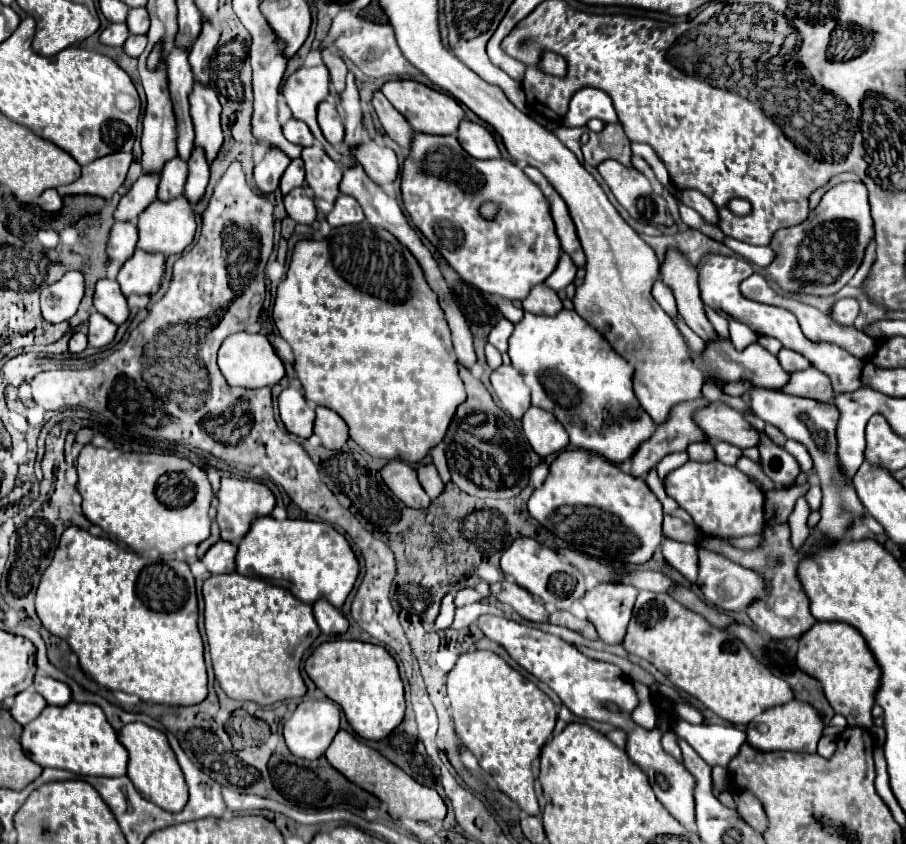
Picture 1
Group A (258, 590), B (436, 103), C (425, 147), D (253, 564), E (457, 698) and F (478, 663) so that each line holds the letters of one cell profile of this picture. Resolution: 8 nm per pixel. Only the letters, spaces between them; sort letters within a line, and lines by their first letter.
A
B
C
D
E F

